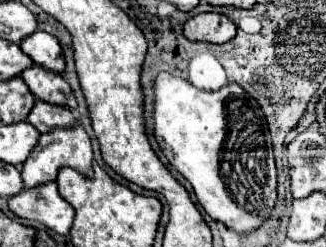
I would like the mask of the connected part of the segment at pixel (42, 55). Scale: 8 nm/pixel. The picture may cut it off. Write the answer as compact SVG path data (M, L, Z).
M37 30L31 36L27 36L19 46L27 56L33 58L35 64L39 64L47 70L55 70L55 72L65 70L63 50L55 36L43 32L43 30Z

